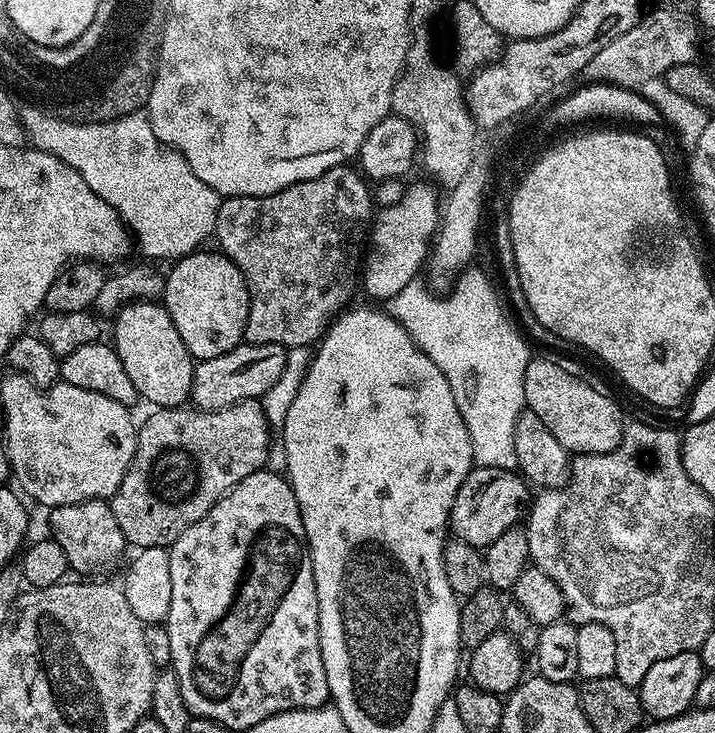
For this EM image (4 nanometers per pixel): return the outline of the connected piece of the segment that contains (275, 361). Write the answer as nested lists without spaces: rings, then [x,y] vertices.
[[[241,342],[237,348],[218,358],[199,361],[192,370],[191,403],[201,412],[213,412],[243,400],[255,400],[266,394],[286,366],[288,349],[281,344],[249,344]]]

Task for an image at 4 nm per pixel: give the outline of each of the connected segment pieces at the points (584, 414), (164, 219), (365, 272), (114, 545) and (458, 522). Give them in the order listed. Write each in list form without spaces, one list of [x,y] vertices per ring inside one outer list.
[[[544,356],[528,361],[524,402],[527,411],[538,414],[542,426],[546,426],[570,454],[606,454],[618,447],[624,437],[626,419],[623,410],[606,393],[599,392],[594,385],[579,380],[574,373]]]
[[[143,111],[130,113],[120,124],[104,124],[104,128],[68,128],[68,124],[60,124],[60,120],[48,122],[48,116],[40,112],[24,113],[30,134],[27,139],[31,147],[40,148],[44,152],[54,154],[62,162],[66,162],[82,178],[86,178],[86,186],[102,198],[122,219],[129,233],[134,237],[134,244],[140,247],[144,256],[152,260],[168,260],[175,262],[181,256],[188,256],[197,251],[204,239],[211,237],[216,230],[216,219],[222,197],[216,193],[198,174],[188,172],[188,163],[179,152],[160,143],[154,134],[154,126],[150,126],[147,115]]]
[[[431,183],[428,184],[410,185],[401,194],[397,204],[381,212],[379,209],[371,225],[370,247],[362,260],[362,288],[374,299],[380,300],[376,302],[387,302],[411,280],[417,279],[421,275],[420,267],[429,259],[430,245],[438,231],[442,208],[439,203],[436,205],[437,189]]]
[[[87,500],[70,506],[58,506],[47,513],[48,524],[52,527],[51,539],[62,546],[66,562],[73,573],[104,572],[111,564],[120,560],[126,549],[126,541],[114,518],[111,503],[102,500]]]
[[[473,467],[468,477],[462,482],[458,494],[454,498],[454,506],[450,510],[450,532],[462,542],[470,542],[470,546],[481,550],[490,546],[494,538],[502,538],[506,530],[517,527],[530,504],[529,485],[519,471],[507,468]]]

